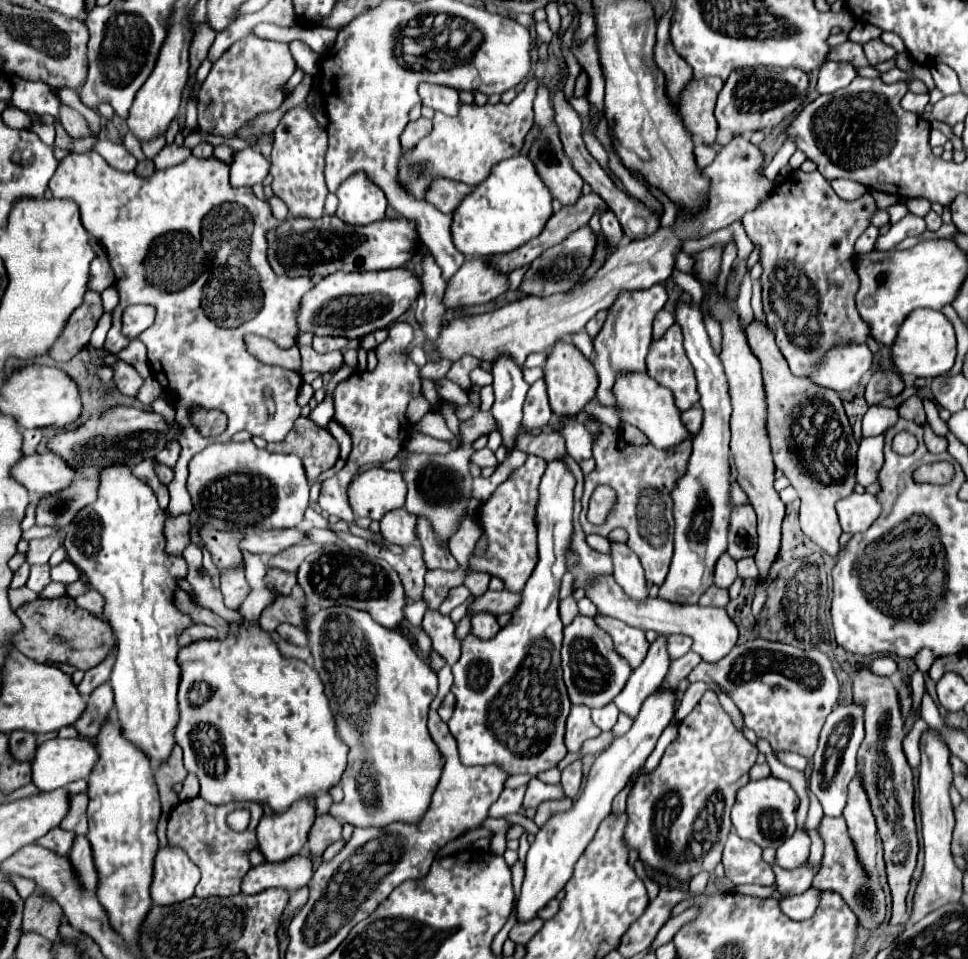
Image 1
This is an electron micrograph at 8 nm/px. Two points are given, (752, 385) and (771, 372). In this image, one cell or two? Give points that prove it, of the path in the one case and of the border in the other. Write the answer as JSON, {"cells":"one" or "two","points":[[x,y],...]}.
{"cells":"two","points":[[743,325],[748,345],[750,345],[752,353],[760,360],[762,368],[764,393],[767,403],[766,429],[774,462]]}

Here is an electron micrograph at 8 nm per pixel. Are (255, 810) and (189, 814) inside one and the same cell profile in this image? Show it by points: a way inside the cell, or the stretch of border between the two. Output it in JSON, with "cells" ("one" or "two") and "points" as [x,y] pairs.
{"cells":"one","points":[[250,833],[221,849],[193,828],[191,816]]}

